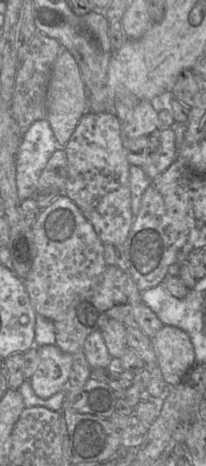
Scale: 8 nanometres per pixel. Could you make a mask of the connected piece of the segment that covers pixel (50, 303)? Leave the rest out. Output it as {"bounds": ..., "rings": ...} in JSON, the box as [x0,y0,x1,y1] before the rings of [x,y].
{"bounds":[23,194,107,321],"rings":[[[59,194],[49,206],[41,209],[31,229],[36,256],[23,281],[36,312],[56,321],[81,291],[87,291],[101,282],[107,266],[104,246],[92,224],[66,194]]]}

